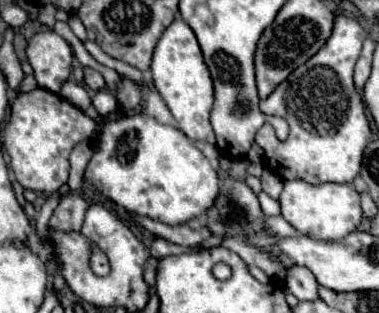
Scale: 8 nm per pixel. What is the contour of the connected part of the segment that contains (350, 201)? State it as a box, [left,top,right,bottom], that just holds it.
[280,180,362,240]

